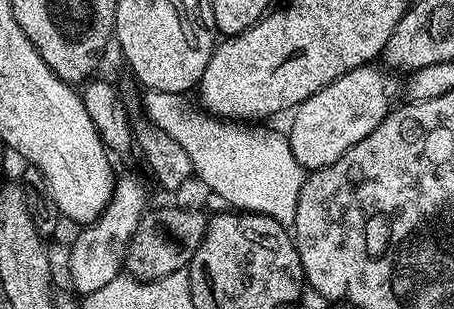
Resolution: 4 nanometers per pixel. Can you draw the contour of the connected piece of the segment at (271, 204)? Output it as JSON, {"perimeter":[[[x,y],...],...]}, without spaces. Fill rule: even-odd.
{"perimeter":[[[147,90],[144,94],[146,94],[144,97],[145,116],[154,116],[154,123],[156,126],[167,133],[168,137],[171,137],[172,141],[177,141],[181,146],[183,146],[185,153],[188,155],[188,159],[193,165],[195,178],[200,179],[201,183],[205,186],[204,188],[225,198],[228,205],[235,210],[270,216],[285,227],[291,226],[294,223],[296,217],[296,204],[300,197],[300,189],[303,187],[306,171],[305,168],[296,161],[296,157],[293,156],[290,140],[287,136],[284,136],[283,134],[280,136],[274,133],[264,133],[262,131],[248,131],[246,129],[238,128],[241,127],[238,125],[229,125],[225,120],[220,120],[203,110],[200,110],[196,105],[195,108],[189,101],[190,97],[184,93],[176,94],[164,93],[163,90]]]}

